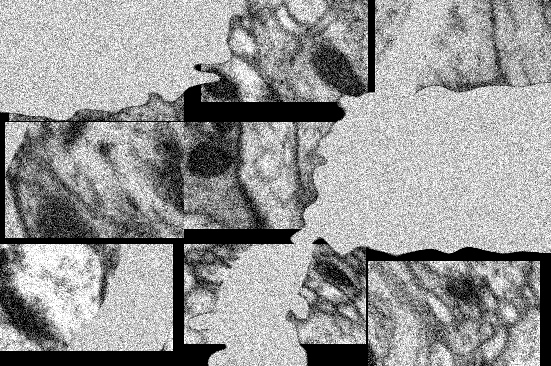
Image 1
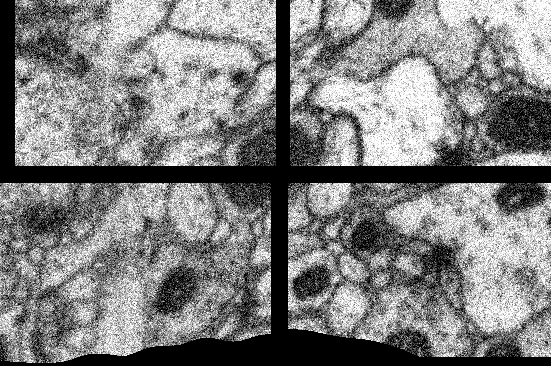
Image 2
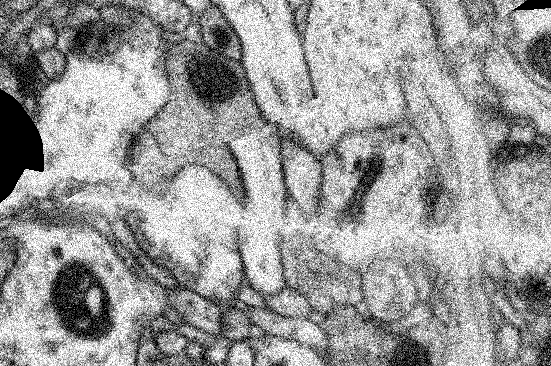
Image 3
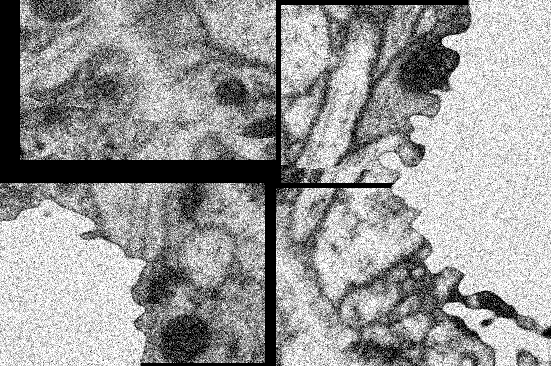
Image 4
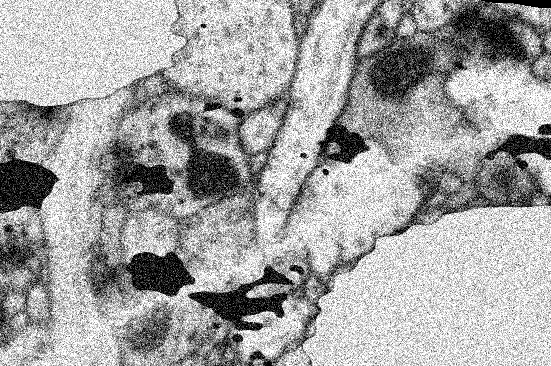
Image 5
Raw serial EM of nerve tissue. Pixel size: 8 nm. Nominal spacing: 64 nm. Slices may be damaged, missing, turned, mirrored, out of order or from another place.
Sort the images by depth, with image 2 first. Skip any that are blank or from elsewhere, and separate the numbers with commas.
2, 1, 3, 5, 4

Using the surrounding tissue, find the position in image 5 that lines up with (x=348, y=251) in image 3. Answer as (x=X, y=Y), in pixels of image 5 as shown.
(x=185, y=201)

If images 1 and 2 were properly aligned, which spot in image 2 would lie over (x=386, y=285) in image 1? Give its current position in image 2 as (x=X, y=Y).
(x=124, y=214)

